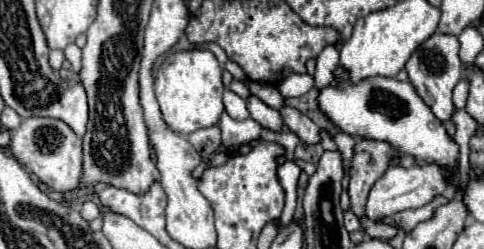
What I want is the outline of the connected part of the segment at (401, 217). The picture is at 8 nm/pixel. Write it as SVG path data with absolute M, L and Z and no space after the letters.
M437 196L433 202L429 202L429 204L425 204L423 208L417 208L417 210L403 210L403 212L397 212L395 216L393 216L393 220L395 220L395 224L401 228L401 230L405 230L405 232L409 232L409 230L413 230L413 226L417 226L419 222L423 222L423 220L427 220L429 216L433 216L433 210L441 204L441 202L447 202L447 200L443 200L443 196Z

